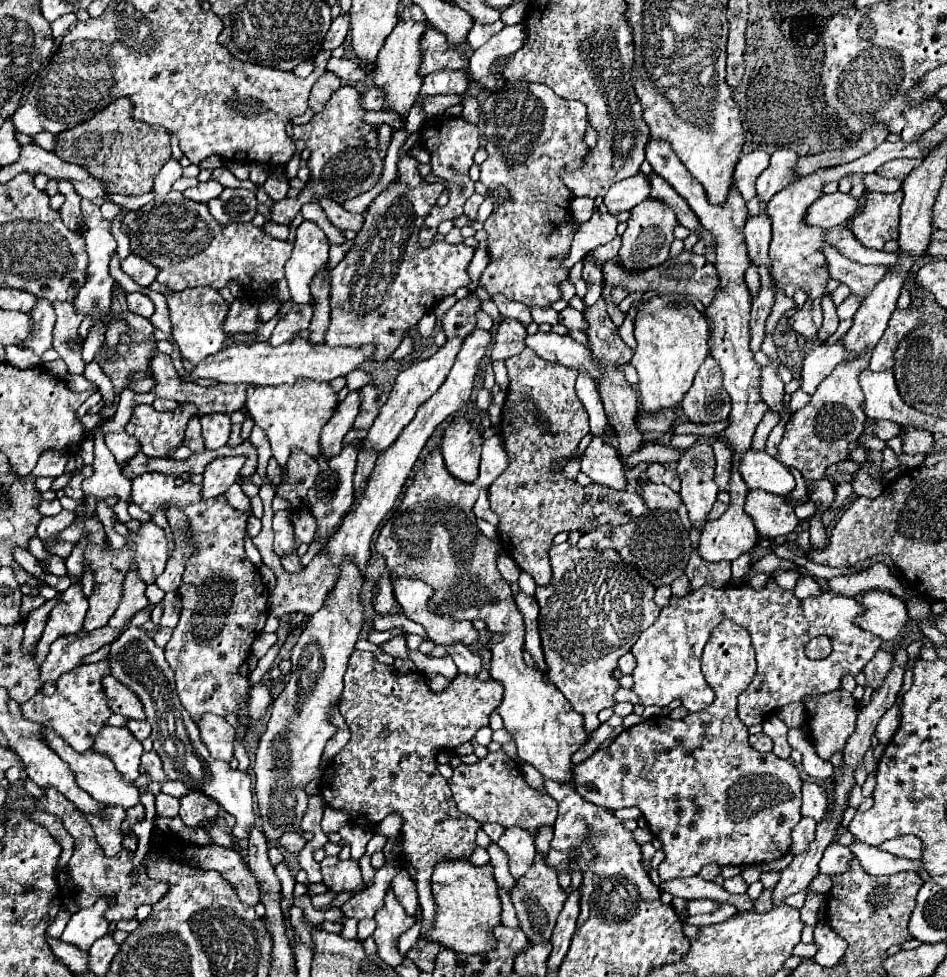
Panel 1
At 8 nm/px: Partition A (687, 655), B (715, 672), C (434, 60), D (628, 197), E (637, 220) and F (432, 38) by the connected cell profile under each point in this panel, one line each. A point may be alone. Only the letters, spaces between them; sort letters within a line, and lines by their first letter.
A
B
C F
D
E

